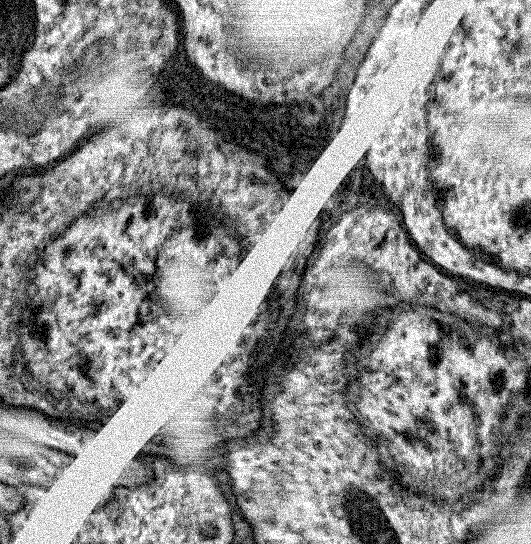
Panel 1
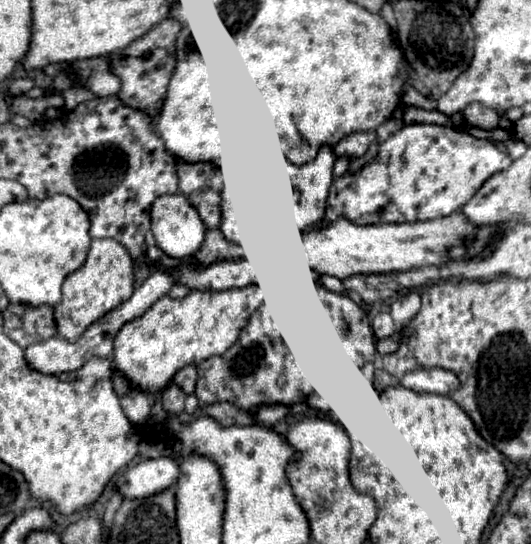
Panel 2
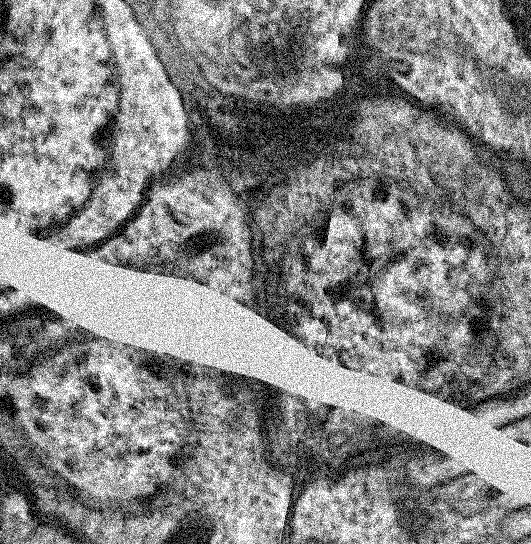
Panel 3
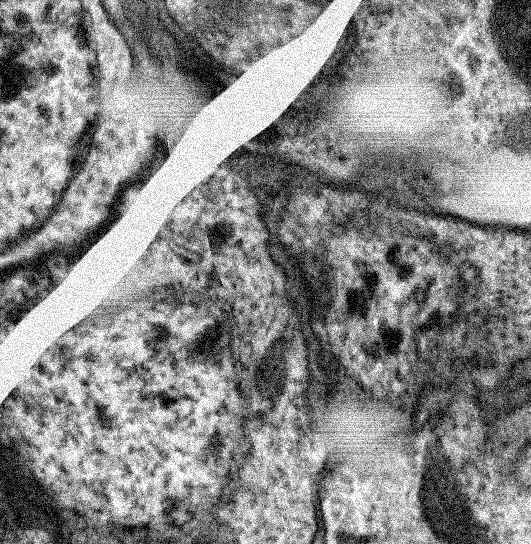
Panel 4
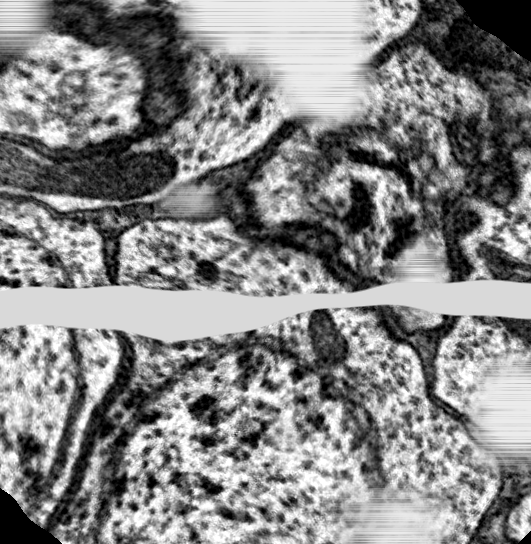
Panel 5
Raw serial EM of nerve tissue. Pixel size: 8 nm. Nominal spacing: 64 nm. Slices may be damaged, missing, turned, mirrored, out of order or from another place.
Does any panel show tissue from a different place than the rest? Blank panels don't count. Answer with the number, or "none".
2

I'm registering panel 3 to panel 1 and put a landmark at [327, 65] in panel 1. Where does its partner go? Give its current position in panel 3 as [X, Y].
[194, 65]

